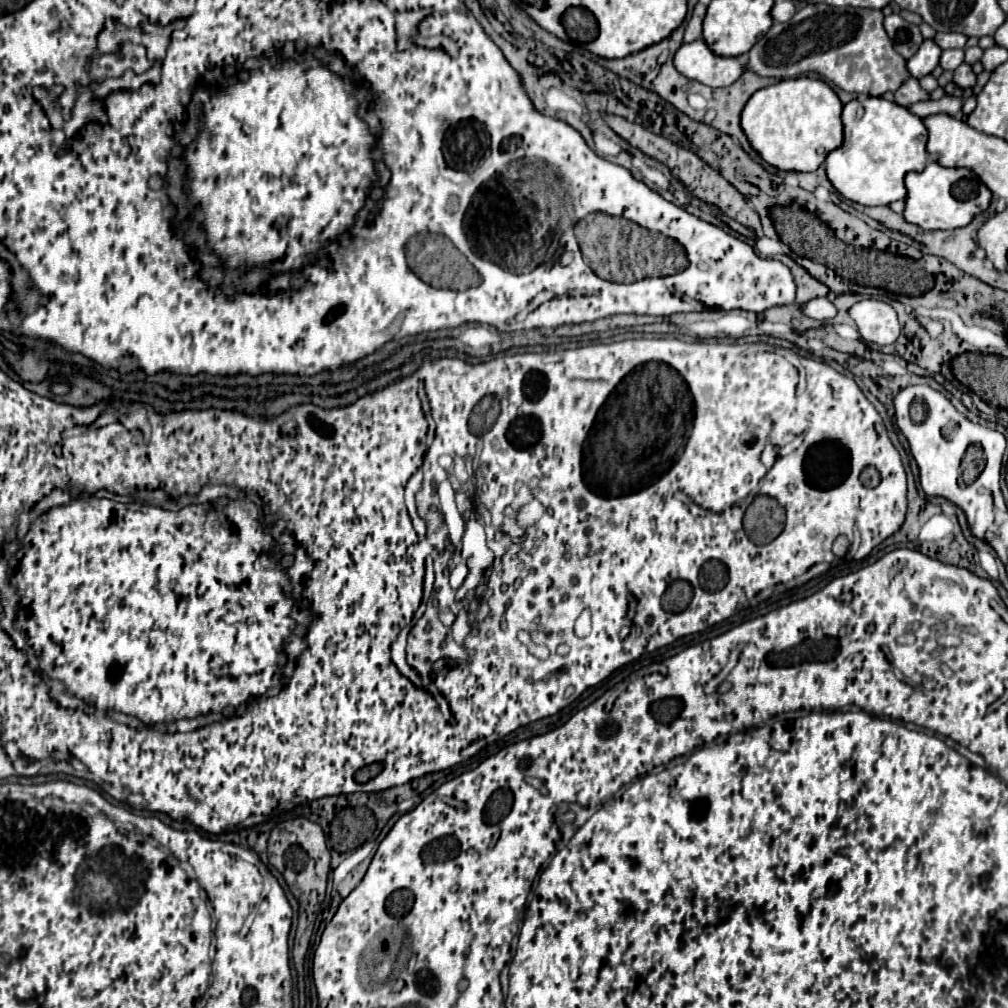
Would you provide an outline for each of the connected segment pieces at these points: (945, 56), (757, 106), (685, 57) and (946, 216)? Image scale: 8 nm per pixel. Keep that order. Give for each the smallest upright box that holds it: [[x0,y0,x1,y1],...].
[[939,49,963,69],[741,79,843,171],[673,39,745,87],[905,161,991,229]]

